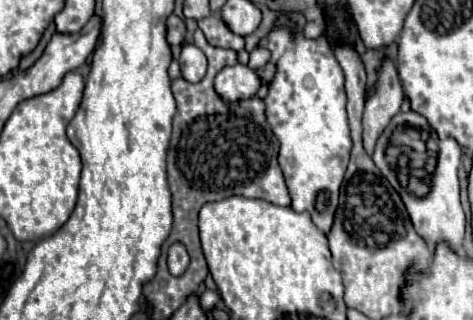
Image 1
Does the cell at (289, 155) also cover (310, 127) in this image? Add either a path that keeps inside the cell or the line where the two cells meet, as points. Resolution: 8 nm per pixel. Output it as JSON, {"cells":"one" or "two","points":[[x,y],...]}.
{"cells":"one","points":[[287,150]]}

